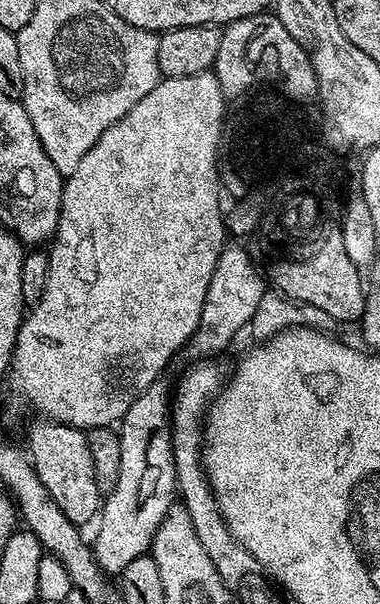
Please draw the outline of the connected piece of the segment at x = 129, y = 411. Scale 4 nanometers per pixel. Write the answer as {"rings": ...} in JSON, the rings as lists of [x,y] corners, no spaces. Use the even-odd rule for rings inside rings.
{"rings":[[[164,380],[150,384],[126,408],[118,423],[118,433],[122,444],[118,488],[103,499],[98,515],[100,527],[96,530],[96,539],[90,542],[92,557],[108,576],[118,576],[130,560],[138,560],[138,556],[151,551],[154,536],[178,494],[172,455],[172,399],[170,386]]]}

